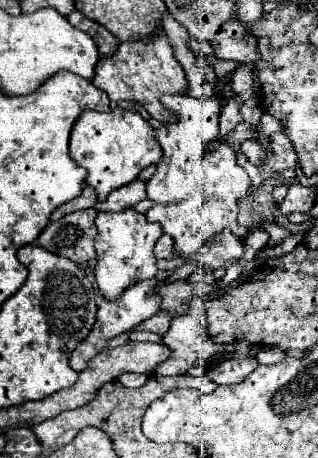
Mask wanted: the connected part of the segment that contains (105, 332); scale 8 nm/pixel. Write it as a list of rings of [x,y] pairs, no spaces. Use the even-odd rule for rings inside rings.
[[[158,279],[138,281],[138,283],[134,283],[132,287],[128,287],[128,289],[122,293],[122,297],[116,299],[114,303],[110,303],[110,301],[106,301],[106,299],[100,301],[100,305],[98,305],[98,317],[96,317],[96,323],[94,323],[90,335],[80,343],[80,347],[78,347],[78,349],[72,353],[72,357],[70,357],[70,367],[72,367],[74,371],[78,371],[78,373],[84,371],[88,359],[94,357],[94,355],[98,355],[98,353],[102,353],[102,351],[106,349],[106,345],[108,345],[110,339],[114,339],[114,337],[118,337],[118,335],[122,335],[122,333],[128,333],[128,331],[132,331],[132,329],[136,329],[140,323],[144,323],[146,319],[150,319],[152,315],[158,313],[158,309],[160,309],[160,295],[154,291],[156,283],[162,283],[162,281],[158,281]]]

